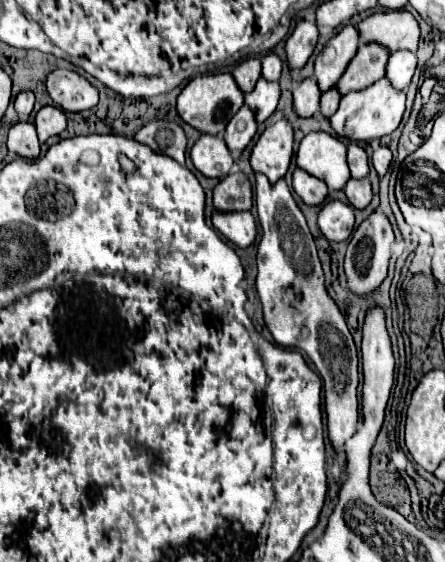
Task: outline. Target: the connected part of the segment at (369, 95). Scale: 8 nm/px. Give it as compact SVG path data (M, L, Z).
M380 78L376 80L376 84L360 92L348 92L348 96L342 96L340 108L334 112L330 122L340 138L350 142L364 142L392 134L400 126L404 110L406 110L406 92L396 92L396 88L388 84L388 78Z

